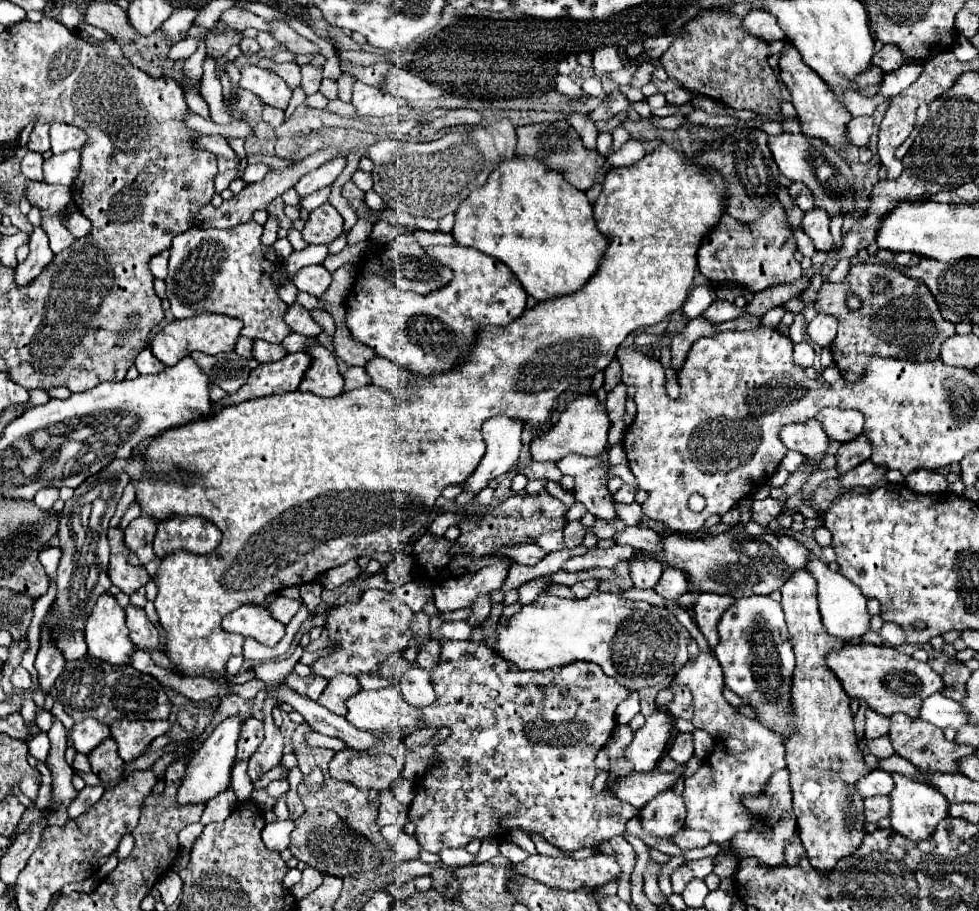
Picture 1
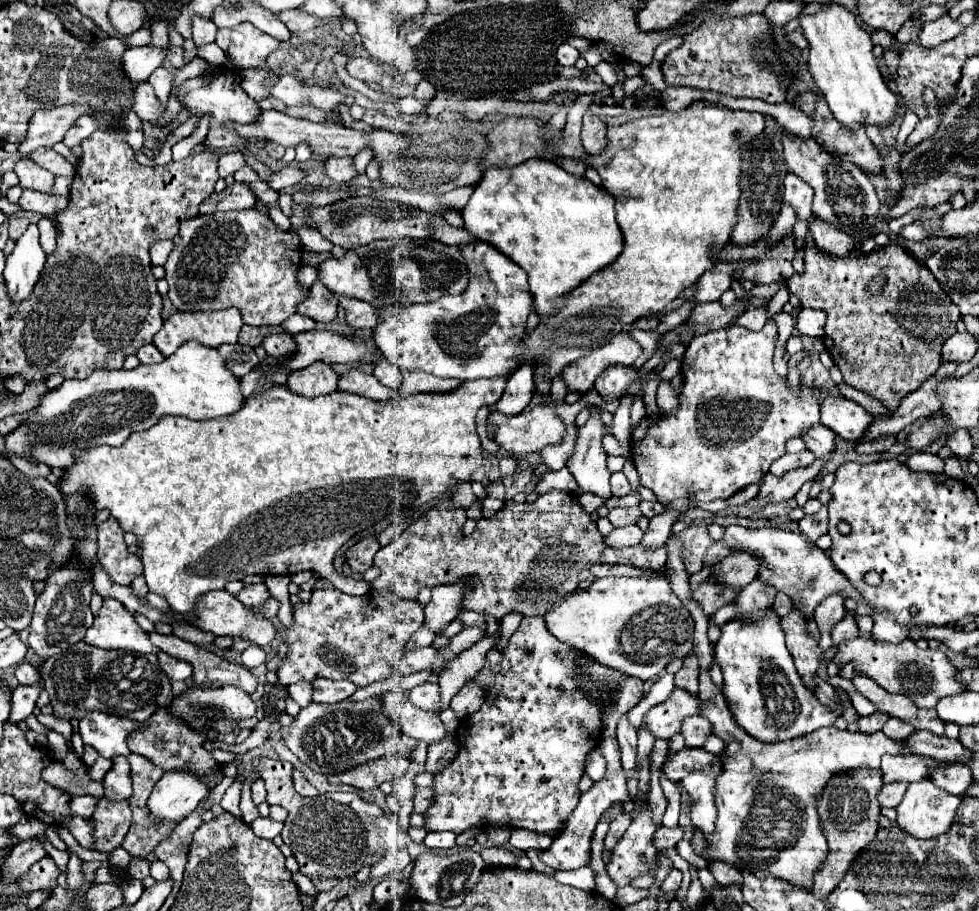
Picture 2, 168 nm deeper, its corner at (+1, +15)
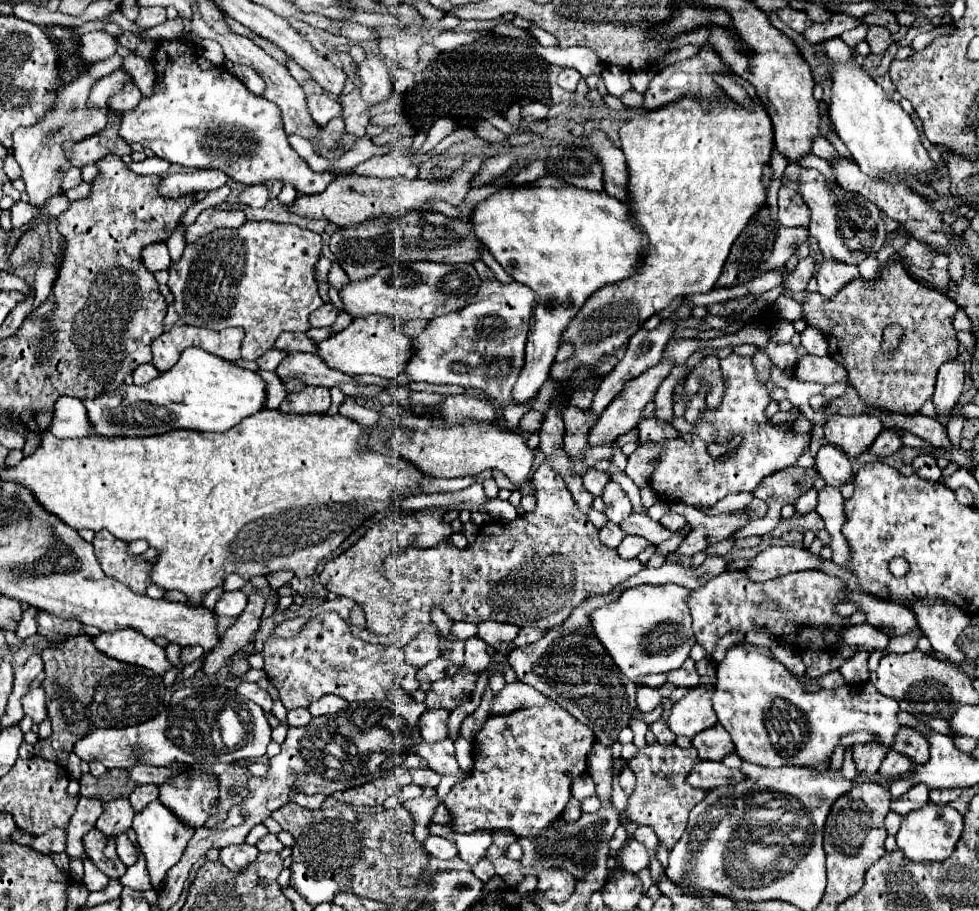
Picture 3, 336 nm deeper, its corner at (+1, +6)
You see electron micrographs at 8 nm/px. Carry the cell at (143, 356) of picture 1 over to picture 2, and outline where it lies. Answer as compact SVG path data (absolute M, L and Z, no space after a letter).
M147 344L147 346L139 348L137 358L139 358L141 364L157 364L157 362L161 362L165 356L163 356L153 344Z

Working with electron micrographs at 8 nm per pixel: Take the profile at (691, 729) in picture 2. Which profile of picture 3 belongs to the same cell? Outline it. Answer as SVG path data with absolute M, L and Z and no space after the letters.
M719 723L697 733L691 739L691 745L697 749L701 759L709 759L709 761L721 761L725 755L735 751L729 733L725 733L725 729Z

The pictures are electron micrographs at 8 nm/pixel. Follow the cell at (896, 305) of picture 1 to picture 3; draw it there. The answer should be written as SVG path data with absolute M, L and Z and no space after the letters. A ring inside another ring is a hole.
M901 261L885 265L873 281L863 281L861 277L849 281L835 297L823 297L817 291L805 293L807 297L801 303L805 321L825 335L829 357L845 367L849 383L859 397L869 405L893 413L915 415L935 391L939 365L957 355L959 341L953 329L953 317L959 305L945 293L913 279ZM891 323L903 327L903 337L899 347L883 353L883 331Z

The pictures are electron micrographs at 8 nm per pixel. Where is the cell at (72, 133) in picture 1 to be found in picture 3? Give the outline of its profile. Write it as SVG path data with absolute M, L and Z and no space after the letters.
M117 111L107 113L107 127L91 137L85 137L81 141L65 141L65 157L71 165L83 167L87 163L95 163L107 153L115 153L119 157L131 155L129 143L117 133L121 127L121 117Z

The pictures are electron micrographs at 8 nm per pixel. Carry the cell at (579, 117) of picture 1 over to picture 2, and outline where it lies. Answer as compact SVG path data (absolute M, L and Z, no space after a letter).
M585 114L583 116L583 130L581 130L581 140L583 146L589 154L597 154L597 152L605 152L605 132L607 132L607 124L595 116L595 114Z

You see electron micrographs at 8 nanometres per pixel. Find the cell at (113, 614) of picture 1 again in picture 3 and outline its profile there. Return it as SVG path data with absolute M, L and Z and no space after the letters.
M115 629L111 633L101 633L93 639L93 645L107 657L151 669L157 675L163 675L167 669L171 669L165 649L137 629Z

